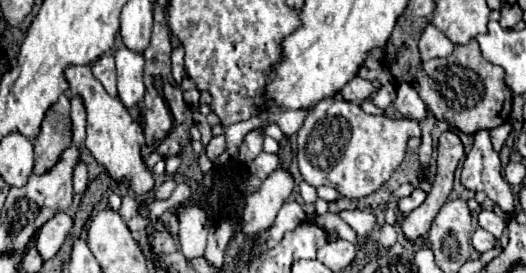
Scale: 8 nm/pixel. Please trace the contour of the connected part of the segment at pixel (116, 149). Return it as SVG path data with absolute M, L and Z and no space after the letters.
M68 66L64 70L64 78L68 80L70 96L80 96L88 114L86 124L86 148L94 154L94 158L104 166L104 170L112 178L126 178L132 182L132 190L140 194L148 194L154 188L152 172L146 168L140 156L140 146L144 144L142 126L130 116L120 98L112 98L106 94L102 84L94 78L90 66Z

